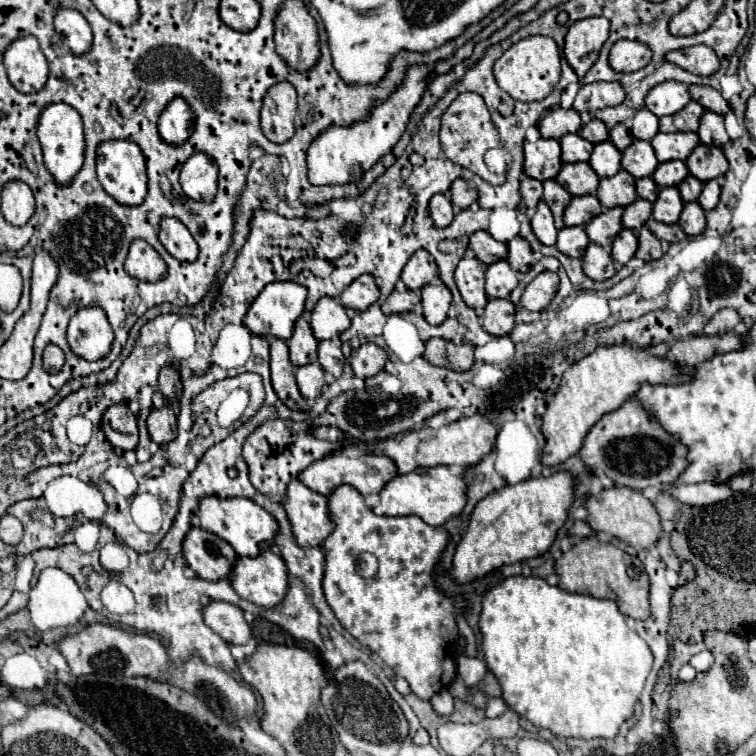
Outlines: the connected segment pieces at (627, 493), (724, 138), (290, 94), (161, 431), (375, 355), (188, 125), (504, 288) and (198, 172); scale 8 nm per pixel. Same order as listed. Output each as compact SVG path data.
M609 488L609 490L603 490L601 494L589 496L585 502L585 508L589 510L587 524L595 532L605 532L625 544L631 544L633 548L651 548L661 538L661 518L655 506L639 490Z
M705 112L701 116L701 126L699 126L697 134L701 138L701 144L723 148L729 142L729 136L725 132L725 124L723 124L723 116L719 116L715 112Z
M289 82L275 84L269 88L263 108L261 108L261 130L275 142L287 142L295 132L295 114L297 114L297 92Z
M165 406L161 410L151 410L147 418L147 428L149 428L151 440L157 442L159 446L171 442L177 436L177 418L173 408Z
M363 344L361 348L353 350L349 358L355 376L363 380L379 374L385 368L385 362L387 362L387 352L375 344Z
M175 98L159 118L157 130L167 144L185 144L193 134L195 116L183 98Z
M507 260L491 264L485 272L485 292L489 298L509 298L511 290L517 288L517 272L509 266Z
M193 154L181 168L183 192L197 202L213 202L217 194L217 166L207 154Z

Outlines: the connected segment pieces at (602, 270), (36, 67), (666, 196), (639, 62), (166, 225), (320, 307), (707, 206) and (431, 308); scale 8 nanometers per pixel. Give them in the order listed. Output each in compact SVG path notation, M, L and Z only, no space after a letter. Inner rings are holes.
M591 242L583 256L583 272L595 282L603 282L603 280L615 276L615 262L613 262L609 250Z
M25 36L9 44L3 62L11 84L19 92L33 94L45 86L49 66L35 36Z
M663 188L653 204L653 218L663 224L677 224L683 212L683 200L677 188Z
M617 40L611 48L609 62L617 72L635 72L651 62L651 48L637 40Z
M163 218L161 220L161 232L159 240L165 246L165 250L175 256L177 260L193 262L197 260L197 242L193 240L191 232L177 220L177 218Z
M325 296L317 302L309 324L317 340L339 340L339 336L349 328L351 320L335 298Z
M709 180L703 184L703 192L699 196L699 204L703 210L713 210L719 204L719 184L715 180Z
M427 284L421 290L421 304L423 304L423 316L429 324L439 326L447 318L449 306L451 306L451 292L445 284Z

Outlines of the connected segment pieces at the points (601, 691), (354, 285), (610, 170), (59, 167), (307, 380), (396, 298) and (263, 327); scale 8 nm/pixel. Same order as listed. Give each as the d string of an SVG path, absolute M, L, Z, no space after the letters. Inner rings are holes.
M511 576L491 588L483 598L479 628L487 666L499 680L507 706L537 728L553 730L559 740L615 740L621 724L633 716L647 674L653 668L653 652L645 640L627 626L625 616L613 600L569 594L559 586L549 586L537 576Z
M369 274L359 276L355 282L351 282L345 292L339 296L341 304L345 308L353 308L357 312L367 310L371 304L379 300L379 288L375 284L375 278Z
M605 140L595 146L589 164L599 174L599 178L615 176L621 170L621 152L617 154L615 144L611 140ZM617 162L619 162L619 166L617 166Z
M49 104L41 118L39 118L39 142L43 146L43 156L45 156L45 168L53 176L53 180L61 186L69 186L73 182L73 176L81 170L83 164L83 152L85 152L85 138L83 138L83 124L81 116L77 114L75 108L69 104Z
M317 362L315 364L307 364L307 366L299 366L295 370L295 378L297 378L301 394L309 402L313 402L321 394L321 388L325 386L325 372L323 372L323 368Z
M393 290L391 296L385 300L385 304L381 306L381 310L387 316L389 314L403 314L403 312L413 312L417 304L419 304L419 292Z
M273 282L251 304L243 324L255 336L289 340L295 320L303 314L307 288L295 282Z

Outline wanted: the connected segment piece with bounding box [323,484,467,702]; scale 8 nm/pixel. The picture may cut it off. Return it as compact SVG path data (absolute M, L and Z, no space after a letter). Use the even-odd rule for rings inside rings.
M349 484L339 486L329 494L329 510L335 522L333 534L323 542L325 550L325 578L323 592L327 604L335 612L341 626L361 642L367 650L381 656L381 660L401 678L409 682L411 692L429 702L437 692L447 688L457 676L457 640L459 628L455 616L463 616L467 600L463 596L449 596L435 588L433 570L447 548L451 534L445 528L425 524L419 516L377 516L363 502L363 496ZM361 552L371 552L379 558L379 570L373 578L363 578L355 572L355 560Z

